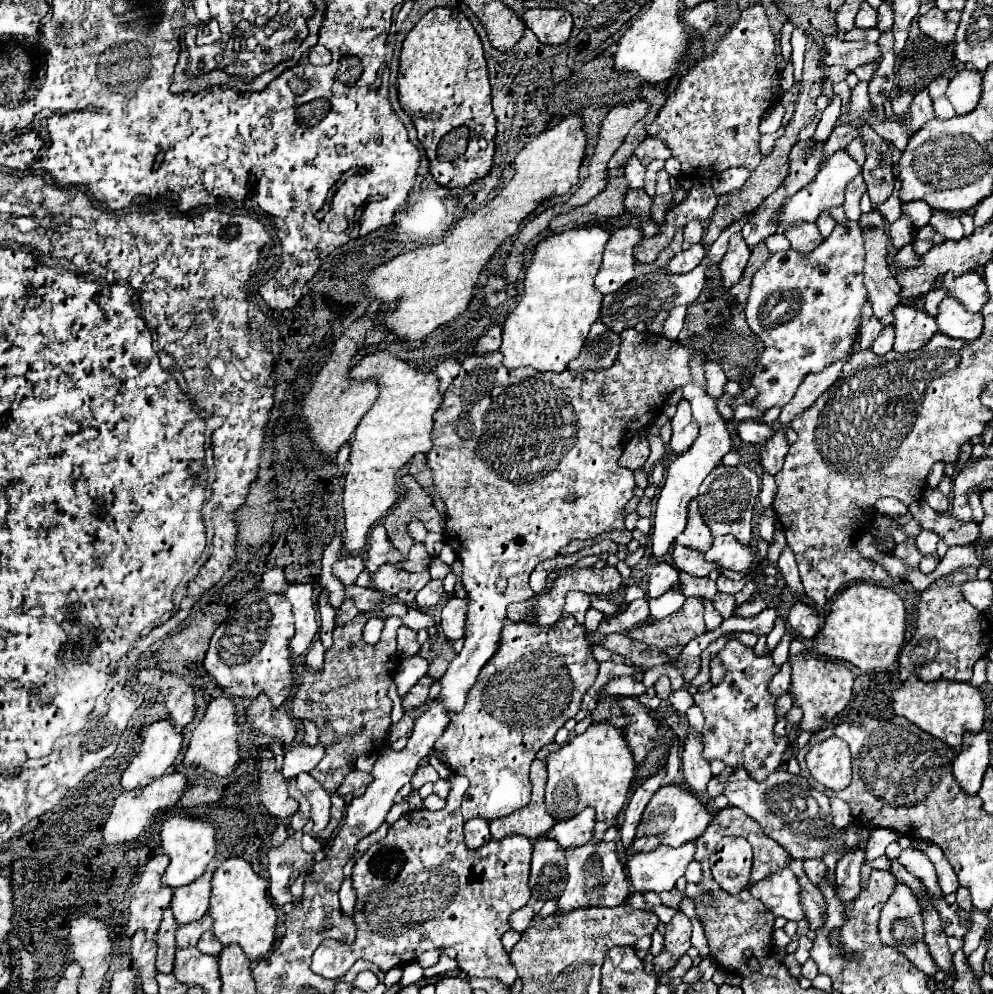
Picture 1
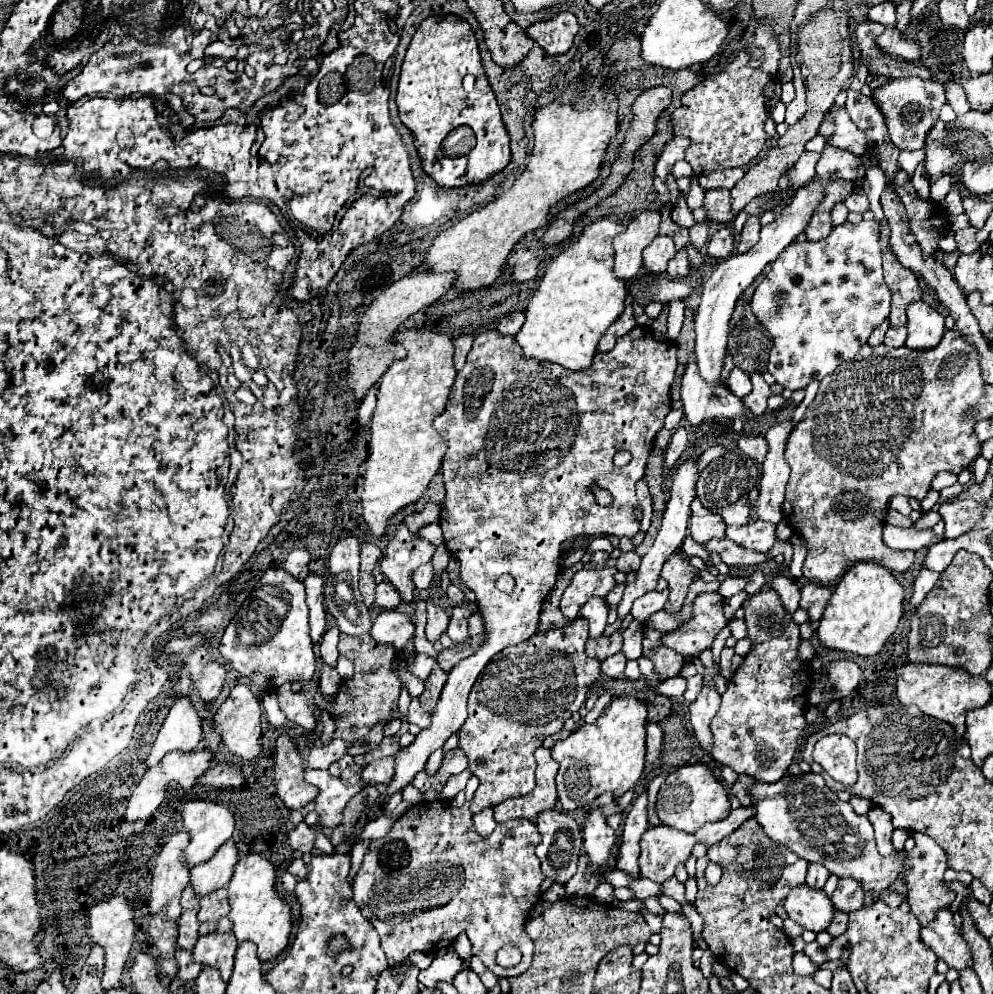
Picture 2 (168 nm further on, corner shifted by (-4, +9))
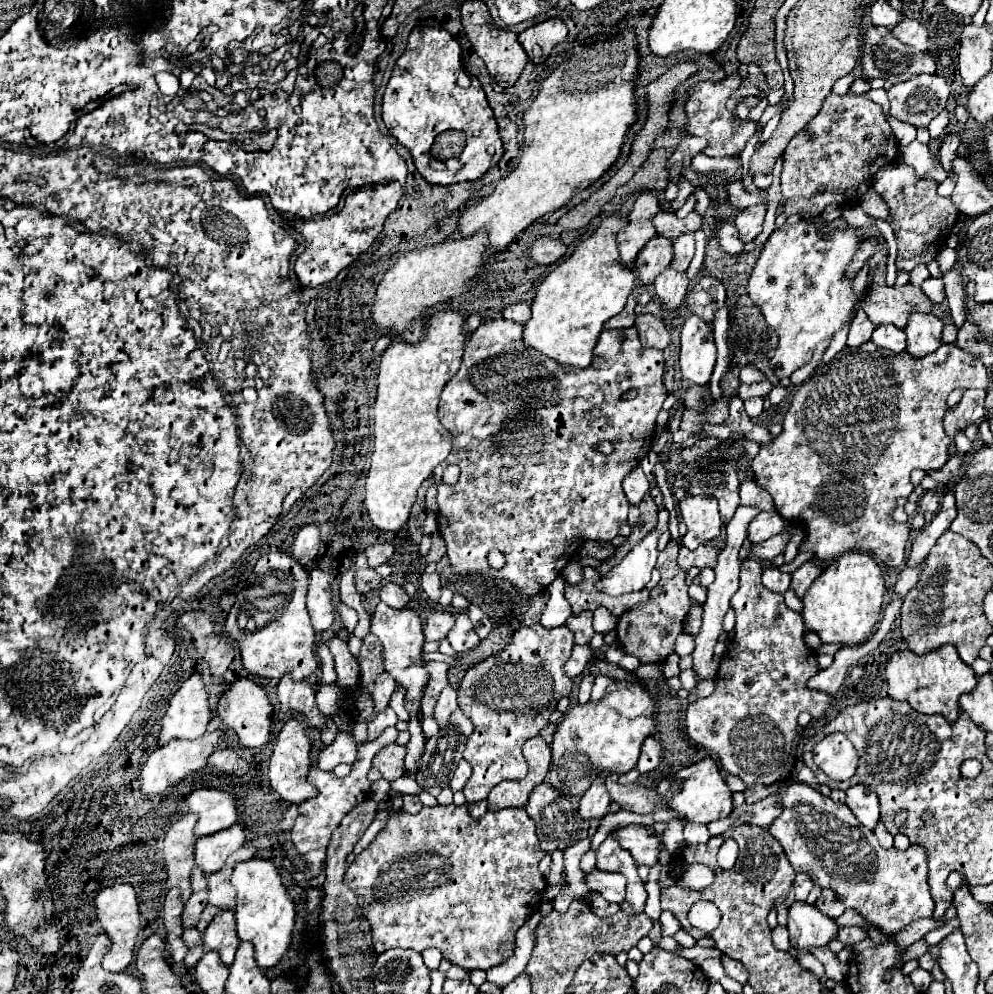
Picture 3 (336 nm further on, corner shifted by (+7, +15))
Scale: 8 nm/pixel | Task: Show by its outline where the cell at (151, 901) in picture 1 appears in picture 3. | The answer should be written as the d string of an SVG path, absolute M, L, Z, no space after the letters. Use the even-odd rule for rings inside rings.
M183 815L179 817L167 831L165 841L163 841L163 853L165 853L165 887L173 889L177 887L179 899L187 901L191 895L191 887L187 883L181 883L181 877L189 877L193 869L193 835L195 827L195 815Z

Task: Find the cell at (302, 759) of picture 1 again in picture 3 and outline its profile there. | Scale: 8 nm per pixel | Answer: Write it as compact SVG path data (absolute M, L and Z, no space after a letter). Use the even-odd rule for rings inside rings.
M339 731L331 745L323 747L317 755L317 767L323 771L331 771L339 763L353 763L357 753L357 743L351 733Z

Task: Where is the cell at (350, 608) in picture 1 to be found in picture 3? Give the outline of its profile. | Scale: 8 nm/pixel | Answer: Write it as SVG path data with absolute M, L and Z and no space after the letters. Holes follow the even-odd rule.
M359 565L357 571L355 571L355 587L357 587L357 593L365 595L373 589L377 589L381 585L381 577L367 565Z

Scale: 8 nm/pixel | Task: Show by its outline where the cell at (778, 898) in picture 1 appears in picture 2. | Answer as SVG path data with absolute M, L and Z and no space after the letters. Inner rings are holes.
M808 885L794 887L784 899L784 909L792 921L814 933L826 931L830 919L834 917L834 907L828 895L820 889L810 889Z

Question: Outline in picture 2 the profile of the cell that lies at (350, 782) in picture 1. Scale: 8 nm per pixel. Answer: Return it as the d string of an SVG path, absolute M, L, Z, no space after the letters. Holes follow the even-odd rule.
M382 757L372 761L368 767L364 767L362 779L366 781L374 781L374 783L390 783L390 779L394 779L394 757Z

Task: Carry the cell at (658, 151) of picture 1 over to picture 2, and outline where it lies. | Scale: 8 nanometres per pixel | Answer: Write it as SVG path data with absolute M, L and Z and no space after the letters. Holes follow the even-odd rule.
M674 137L672 141L668 141L666 147L664 147L664 151L660 153L660 157L656 161L656 171L654 173L662 181L666 181L666 175L672 173L672 167L674 167L676 161L684 159L688 147L690 147L690 139L686 139L686 137Z

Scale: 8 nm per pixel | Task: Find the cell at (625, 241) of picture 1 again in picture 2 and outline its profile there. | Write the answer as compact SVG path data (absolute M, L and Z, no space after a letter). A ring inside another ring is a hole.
M646 209L628 225L624 233L614 237L614 251L616 251L614 275L618 279L628 281L638 275L642 267L642 251L658 235L658 223L660 223L660 211Z

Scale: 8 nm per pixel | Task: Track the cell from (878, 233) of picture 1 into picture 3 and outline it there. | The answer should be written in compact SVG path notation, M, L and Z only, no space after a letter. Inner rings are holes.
M881 243L881 245L877 245L877 251L875 251L875 255L871 259L871 265L869 265L869 285L865 289L865 299L863 299L861 307L875 325L893 323L893 325L903 329L907 325L907 315L911 311L923 311L923 313L933 311L931 301L927 299L927 295L921 289L917 289L911 283L907 283L903 287L885 285L885 259L887 259L887 243Z

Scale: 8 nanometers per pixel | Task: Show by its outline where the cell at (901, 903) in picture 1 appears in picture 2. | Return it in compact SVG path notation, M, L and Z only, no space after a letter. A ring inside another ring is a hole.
M942 909L934 923L922 927L920 937L936 953L938 959L944 959L948 963L948 967L956 969L958 973L962 973L964 969L972 969L970 945L956 929L950 909Z

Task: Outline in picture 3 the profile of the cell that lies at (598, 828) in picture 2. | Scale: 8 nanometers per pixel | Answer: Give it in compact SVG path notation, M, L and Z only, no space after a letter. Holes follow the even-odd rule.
M603 773L603 777L595 777L591 787L587 789L587 793L581 797L579 801L579 817L583 821L601 821L607 815L607 807L611 803L611 797L607 797L607 789L603 785L607 773Z

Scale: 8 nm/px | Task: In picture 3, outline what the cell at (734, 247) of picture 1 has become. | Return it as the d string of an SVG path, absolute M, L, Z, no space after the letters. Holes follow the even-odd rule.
M753 205L753 207L743 209L735 217L735 227L737 227L739 237L741 237L743 243L751 243L761 233L765 211L767 211L765 205Z

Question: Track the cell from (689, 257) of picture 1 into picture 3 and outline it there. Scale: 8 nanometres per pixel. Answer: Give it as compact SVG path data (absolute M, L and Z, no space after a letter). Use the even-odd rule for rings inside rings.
M729 221L719 223L719 227L717 227L717 241L719 241L719 249L729 253L729 255L737 255L737 253L741 253L745 249L745 243L739 241L735 225L729 223Z

